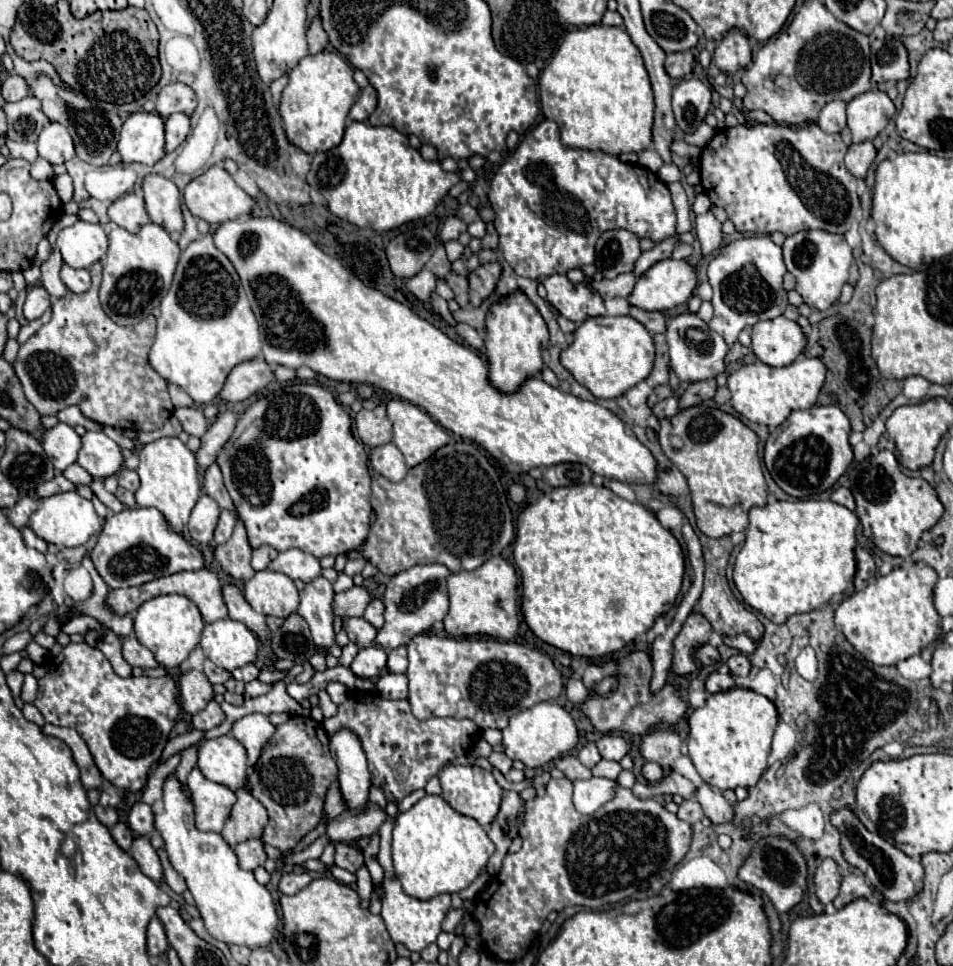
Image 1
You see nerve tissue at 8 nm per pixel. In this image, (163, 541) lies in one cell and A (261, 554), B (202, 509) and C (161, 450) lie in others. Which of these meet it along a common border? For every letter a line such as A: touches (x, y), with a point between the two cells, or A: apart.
A: apart
B: touches (193, 541)
C: touches (163, 516)

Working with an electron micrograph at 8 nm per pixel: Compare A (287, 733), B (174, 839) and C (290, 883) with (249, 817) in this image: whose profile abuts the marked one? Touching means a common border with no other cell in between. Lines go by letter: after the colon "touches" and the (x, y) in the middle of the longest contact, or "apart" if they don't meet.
A: touches (261, 804)
B: touches (225, 841)
C: apart

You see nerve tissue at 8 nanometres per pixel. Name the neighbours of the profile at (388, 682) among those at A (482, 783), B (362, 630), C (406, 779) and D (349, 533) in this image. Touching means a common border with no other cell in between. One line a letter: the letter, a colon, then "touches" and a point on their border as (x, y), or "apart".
A: apart
B: apart
C: touches (389, 698)
D: apart

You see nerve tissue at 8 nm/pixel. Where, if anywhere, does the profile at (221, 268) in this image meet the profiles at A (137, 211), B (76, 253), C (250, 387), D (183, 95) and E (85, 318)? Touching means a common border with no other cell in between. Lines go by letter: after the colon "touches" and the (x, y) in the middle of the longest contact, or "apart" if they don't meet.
A: apart
B: apart
C: touches (231, 370)
D: apart
E: touches (150, 350)

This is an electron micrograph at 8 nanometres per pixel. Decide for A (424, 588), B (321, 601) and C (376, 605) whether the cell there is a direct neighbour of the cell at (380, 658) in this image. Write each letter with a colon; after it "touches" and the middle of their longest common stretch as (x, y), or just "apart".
A: touches (381, 646)
B: apart
C: apart

